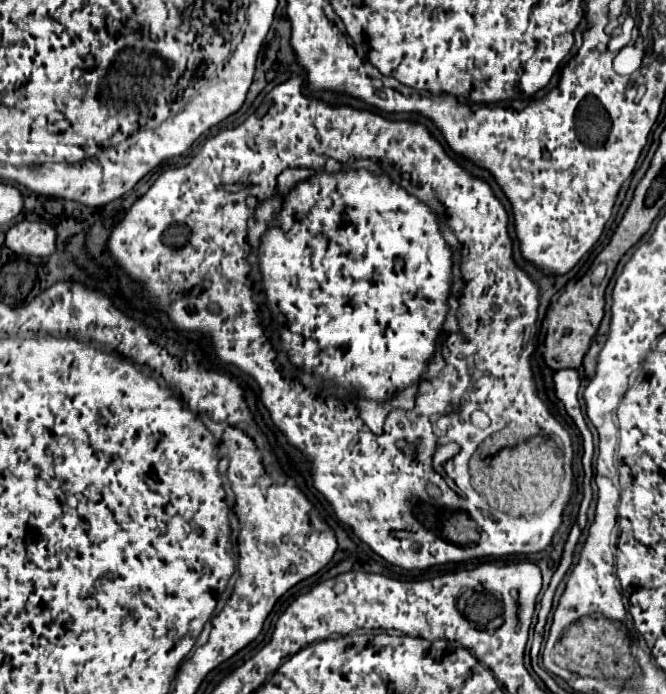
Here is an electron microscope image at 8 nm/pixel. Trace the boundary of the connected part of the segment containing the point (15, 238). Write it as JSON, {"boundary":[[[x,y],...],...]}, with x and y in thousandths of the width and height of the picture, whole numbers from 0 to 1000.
{"boundary":[[[32,318],[11,333],[8,353],[23,367],[74,370],[83,362],[83,330],[65,318]]]}

